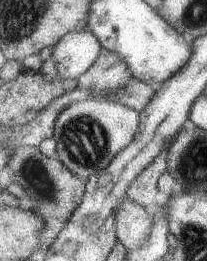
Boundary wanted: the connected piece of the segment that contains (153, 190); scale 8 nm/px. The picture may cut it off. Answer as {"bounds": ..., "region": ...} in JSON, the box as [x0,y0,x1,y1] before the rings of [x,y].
{"bounds":[127,143,171,210],"region":[[[171,143],[162,151],[156,160],[144,169],[144,172],[132,182],[127,189],[127,197],[147,209],[153,210],[162,198],[158,191],[158,178],[167,172],[168,168],[168,151]]]}

